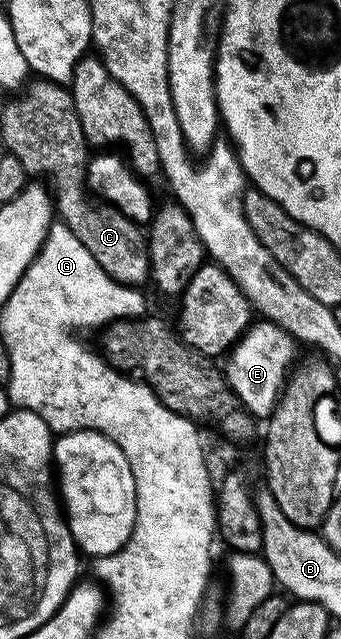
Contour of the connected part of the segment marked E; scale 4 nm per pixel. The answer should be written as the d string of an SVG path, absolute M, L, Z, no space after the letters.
M265 323L257 324L247 328L246 335L230 349L225 357L224 375L226 383L246 411L255 418L266 418L274 411L274 405L288 379L288 369L291 367L290 348L286 344L274 344L270 337L271 329Z

